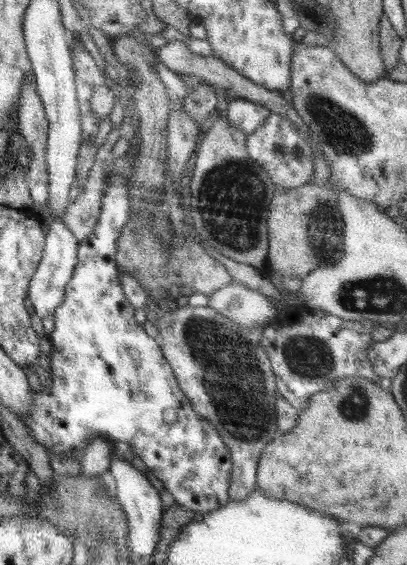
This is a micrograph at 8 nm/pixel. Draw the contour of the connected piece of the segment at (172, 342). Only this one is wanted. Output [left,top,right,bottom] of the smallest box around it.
[154,305,281,501]

